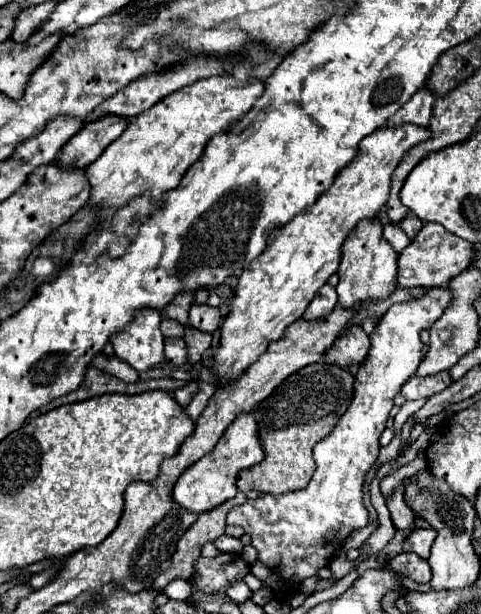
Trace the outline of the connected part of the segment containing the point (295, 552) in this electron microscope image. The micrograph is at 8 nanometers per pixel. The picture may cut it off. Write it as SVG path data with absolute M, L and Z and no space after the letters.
M432 288L426 292L420 300L410 300L402 304L394 304L382 322L376 324L374 334L370 336L372 348L366 356L366 364L356 372L356 382L354 382L354 398L346 414L338 420L330 436L326 440L318 442L314 446L314 460L316 460L316 470L310 480L310 484L304 490L296 492L286 492L286 494L262 494L260 498L246 500L240 506L234 506L226 514L226 526L240 526L244 528L246 534L252 538L252 546L258 550L258 560L266 564L270 570L276 570L278 576L282 576L282 584L278 586L278 594L286 598L298 590L300 582L308 576L314 576L320 568L328 566L330 558L336 554L336 550L342 546L342 542L354 532L360 530L368 524L368 510L362 504L362 484L364 484L364 474L368 468L378 460L378 450L380 450L380 434L386 430L386 422L390 416L390 410L394 406L394 396L400 392L400 388L414 376L420 360L422 360L422 340L420 340L420 330L430 328L446 310L450 304L452 294L448 288Z

